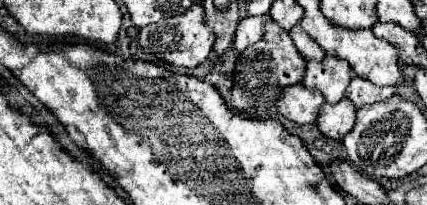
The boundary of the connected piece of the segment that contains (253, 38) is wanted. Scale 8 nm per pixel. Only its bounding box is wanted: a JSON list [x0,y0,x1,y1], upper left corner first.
[234,16,268,52]

